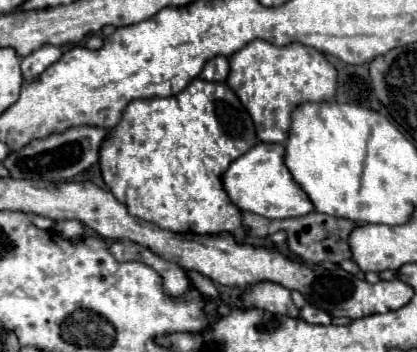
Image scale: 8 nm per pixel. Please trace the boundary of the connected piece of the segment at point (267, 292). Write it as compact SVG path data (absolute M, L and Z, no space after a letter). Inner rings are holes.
M260 282L250 288L250 292L244 296L244 302L246 306L256 306L272 314L282 314L282 316L292 316L292 318L300 316L300 310L294 306L290 292L280 284Z

